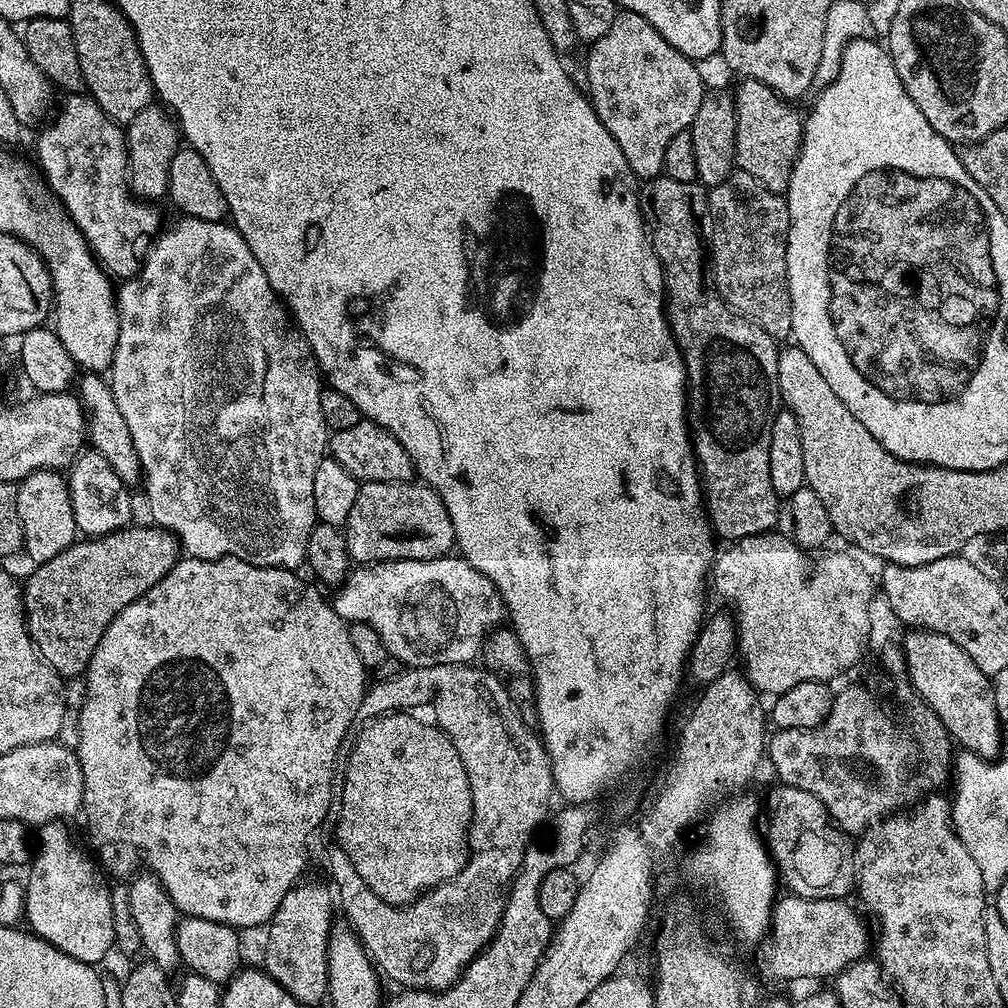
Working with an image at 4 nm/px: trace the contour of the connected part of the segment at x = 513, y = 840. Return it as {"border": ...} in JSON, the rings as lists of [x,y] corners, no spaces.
{"border":[[[443,664],[429,668],[408,668],[400,675],[373,683],[365,691],[364,700],[358,706],[357,721],[367,722],[378,716],[386,716],[397,710],[420,710],[423,704],[436,700],[435,723],[445,732],[462,758],[462,766],[470,782],[472,795],[472,825],[468,827],[470,855],[464,868],[453,880],[447,880],[430,892],[425,892],[410,904],[397,906],[388,904],[354,870],[354,862],[335,842],[315,849],[314,860],[324,864],[326,871],[336,883],[334,896],[338,908],[348,915],[347,923],[360,937],[360,943],[368,951],[372,963],[385,977],[389,976],[404,990],[443,990],[452,987],[476,956],[488,947],[500,928],[500,920],[508,906],[512,883],[520,873],[530,838],[537,835],[536,827],[548,816],[548,803],[554,800],[552,767],[548,753],[544,751],[541,737],[531,727],[523,724],[522,718],[510,702],[505,681],[480,666],[466,664]]]}

